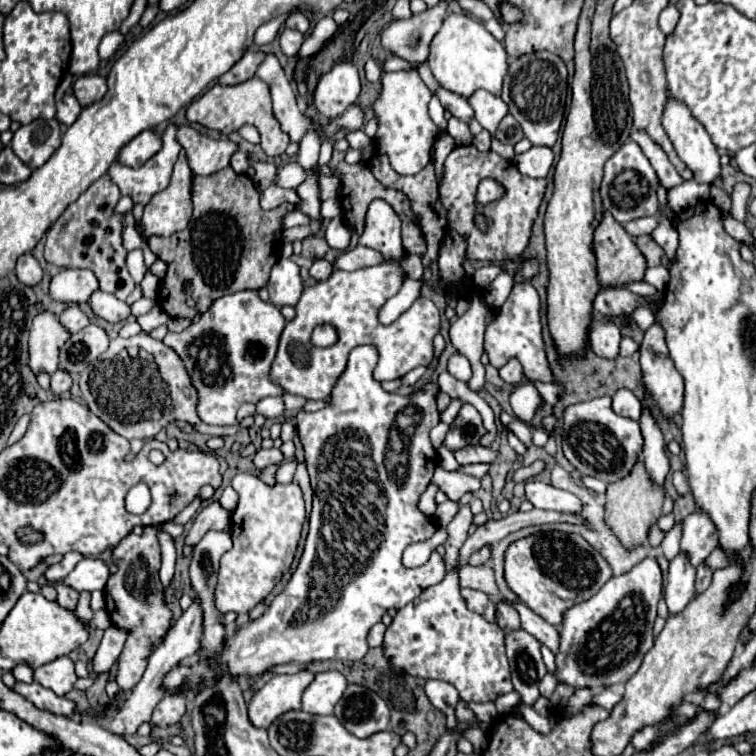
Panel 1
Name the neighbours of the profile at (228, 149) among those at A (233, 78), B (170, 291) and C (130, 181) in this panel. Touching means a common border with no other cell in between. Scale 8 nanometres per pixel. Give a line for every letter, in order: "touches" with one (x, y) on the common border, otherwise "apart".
A: apart
B: touches (211, 173)
C: touches (177, 139)

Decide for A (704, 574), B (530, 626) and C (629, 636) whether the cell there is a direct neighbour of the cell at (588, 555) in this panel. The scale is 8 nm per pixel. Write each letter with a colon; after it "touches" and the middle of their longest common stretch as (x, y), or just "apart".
A: apart
B: touches (538, 614)
C: touches (581, 601)

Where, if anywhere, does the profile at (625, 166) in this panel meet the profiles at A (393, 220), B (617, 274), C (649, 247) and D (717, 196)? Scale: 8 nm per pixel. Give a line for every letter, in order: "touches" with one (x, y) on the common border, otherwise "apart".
A: apart
B: touches (613, 217)
C: apart
D: apart

